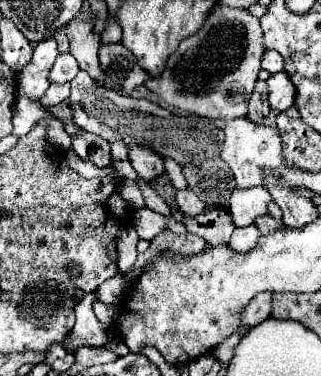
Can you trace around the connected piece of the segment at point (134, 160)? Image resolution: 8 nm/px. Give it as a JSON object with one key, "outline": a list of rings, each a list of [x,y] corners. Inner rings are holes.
{"outline":[[[147,147],[129,149],[129,161],[143,181],[153,181],[165,171],[163,159],[159,155],[155,155],[153,151],[149,151]]]}

